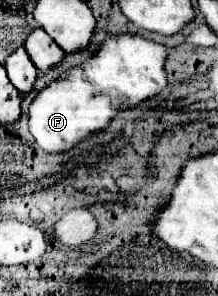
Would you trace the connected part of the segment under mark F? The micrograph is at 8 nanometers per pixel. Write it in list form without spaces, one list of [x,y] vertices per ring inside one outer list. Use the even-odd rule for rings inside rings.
[[[139,35],[109,37],[87,65],[75,67],[67,77],[47,85],[29,107],[29,129],[45,153],[67,153],[91,133],[103,131],[113,111],[133,109],[167,87],[167,49]]]

